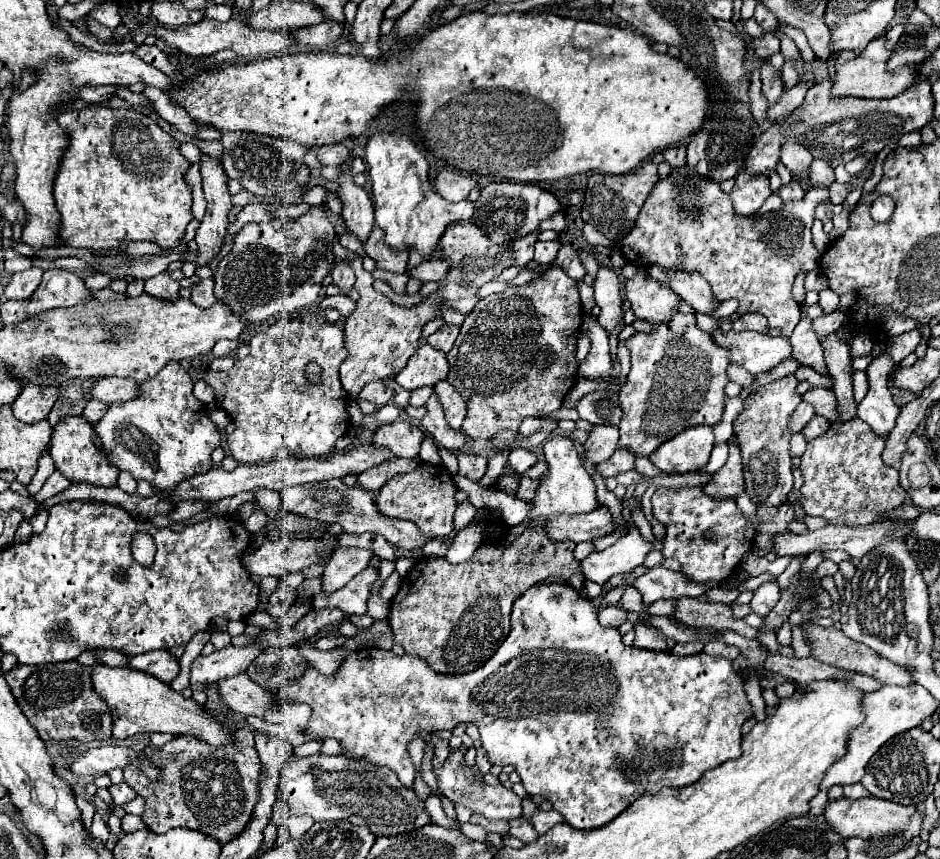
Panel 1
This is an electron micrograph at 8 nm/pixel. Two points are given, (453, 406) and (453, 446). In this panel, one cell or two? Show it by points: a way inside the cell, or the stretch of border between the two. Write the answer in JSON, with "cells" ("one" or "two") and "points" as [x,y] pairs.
{"cells":"two","points":[[433,391],[435,391],[437,397],[439,398],[439,401],[442,403],[448,424],[450,424],[450,426],[454,428],[454,430],[463,432]]}

